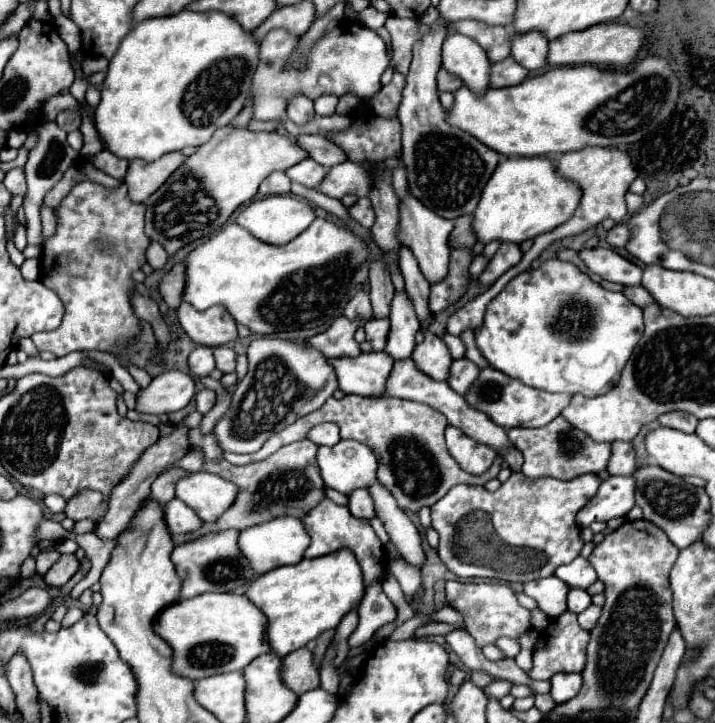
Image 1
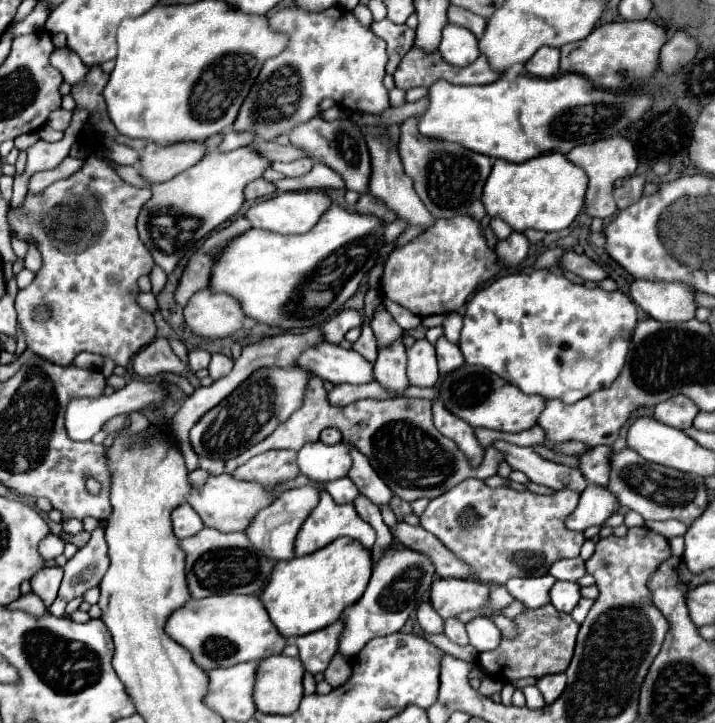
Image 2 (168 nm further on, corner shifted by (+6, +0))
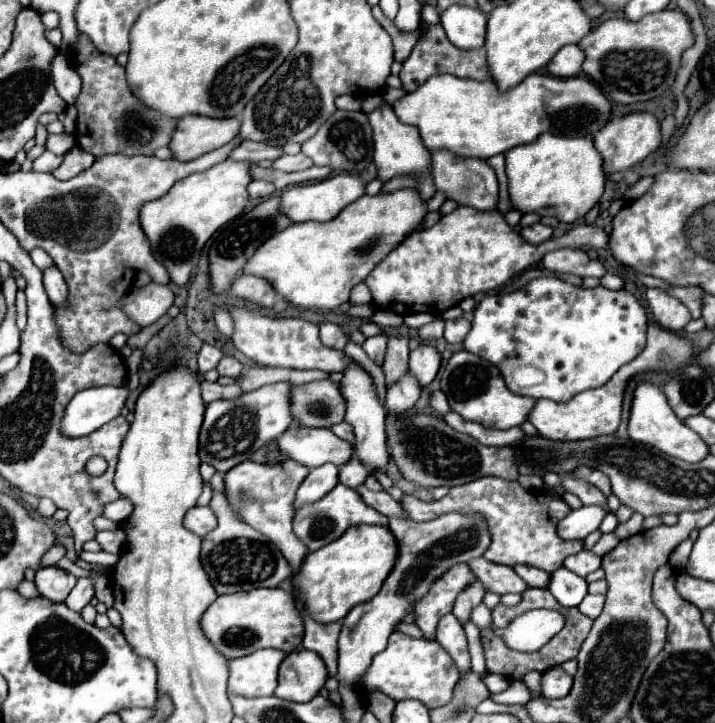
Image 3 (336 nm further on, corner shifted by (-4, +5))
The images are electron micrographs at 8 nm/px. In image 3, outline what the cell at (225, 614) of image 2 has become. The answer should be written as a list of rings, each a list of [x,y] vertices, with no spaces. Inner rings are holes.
[[[256,588],[250,592],[218,596],[218,600],[202,616],[202,630],[218,652],[222,652],[228,660],[234,660],[260,648],[278,648],[284,652],[296,650],[302,644],[304,622],[292,592],[282,588]]]

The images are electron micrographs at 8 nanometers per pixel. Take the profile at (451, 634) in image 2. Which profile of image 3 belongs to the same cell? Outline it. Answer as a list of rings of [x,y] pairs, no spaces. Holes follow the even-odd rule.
[[[476,578],[474,584],[470,584],[470,588],[462,590],[458,594],[458,600],[454,604],[454,616],[460,620],[460,622],[466,622],[470,618],[470,612],[474,606],[478,606],[482,602],[482,596],[484,596],[484,588],[482,588],[482,582]]]

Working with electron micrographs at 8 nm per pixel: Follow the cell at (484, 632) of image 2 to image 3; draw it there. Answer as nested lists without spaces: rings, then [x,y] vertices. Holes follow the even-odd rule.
[[[478,604],[472,612],[472,622],[478,626],[478,628],[486,628],[490,624],[490,608],[486,608],[486,604]]]

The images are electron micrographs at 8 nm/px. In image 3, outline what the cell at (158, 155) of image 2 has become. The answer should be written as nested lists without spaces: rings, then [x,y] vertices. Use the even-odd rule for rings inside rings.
[[[184,116],[178,120],[178,128],[170,142],[170,150],[176,154],[176,160],[190,162],[206,152],[212,152],[240,132],[240,120],[212,120],[210,116]]]

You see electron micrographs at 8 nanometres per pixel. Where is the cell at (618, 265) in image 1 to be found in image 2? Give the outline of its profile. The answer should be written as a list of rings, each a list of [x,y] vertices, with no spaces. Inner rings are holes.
[[[566,251],[560,263],[586,281],[602,281],[608,277],[608,273],[596,261],[592,261],[588,255],[578,255],[576,251]]]

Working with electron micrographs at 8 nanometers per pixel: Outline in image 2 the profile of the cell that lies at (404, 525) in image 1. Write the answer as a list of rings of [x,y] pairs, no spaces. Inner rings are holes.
[[[350,449],[350,453],[352,453],[352,459],[354,459],[354,465],[352,465],[348,477],[354,481],[360,495],[366,495],[376,507],[390,505],[392,491],[376,475],[376,471],[370,467],[368,459],[362,453],[358,453],[356,449]]]

